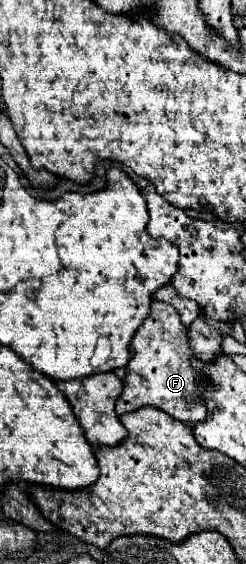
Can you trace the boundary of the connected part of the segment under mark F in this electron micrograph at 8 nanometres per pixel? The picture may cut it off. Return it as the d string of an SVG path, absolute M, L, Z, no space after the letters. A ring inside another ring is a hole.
M159 300L151 302L151 312L135 332L129 348L131 358L125 366L127 374L123 380L123 394L115 404L117 414L125 414L141 406L155 406L181 422L193 424L205 420L207 408L203 404L203 394L199 394L203 388L201 374L189 364L195 354L189 350L187 330L171 304Z

